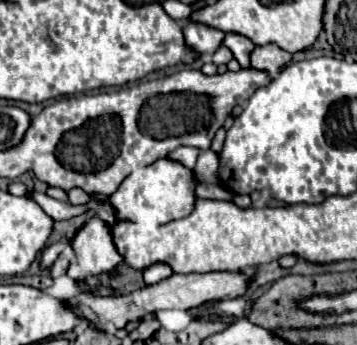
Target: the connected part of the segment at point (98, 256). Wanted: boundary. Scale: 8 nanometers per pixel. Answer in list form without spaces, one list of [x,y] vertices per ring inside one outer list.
[[[91,218],[83,224],[73,238],[73,250],[77,254],[77,264],[71,264],[67,272],[73,280],[117,270],[123,260],[113,244],[109,224],[101,218]]]

